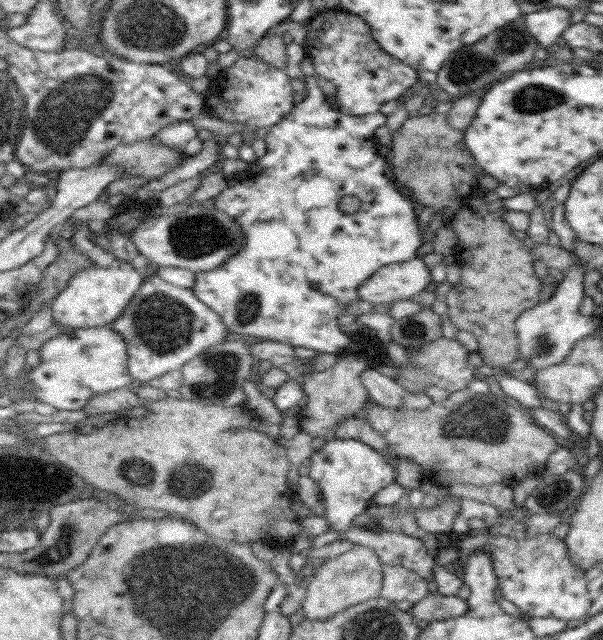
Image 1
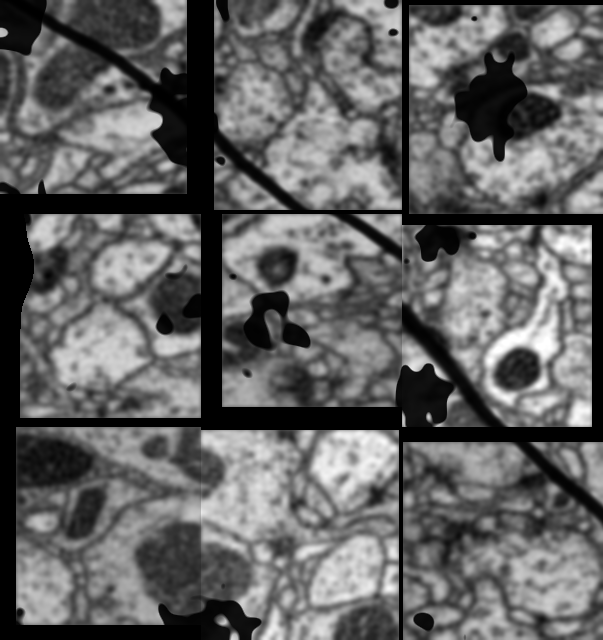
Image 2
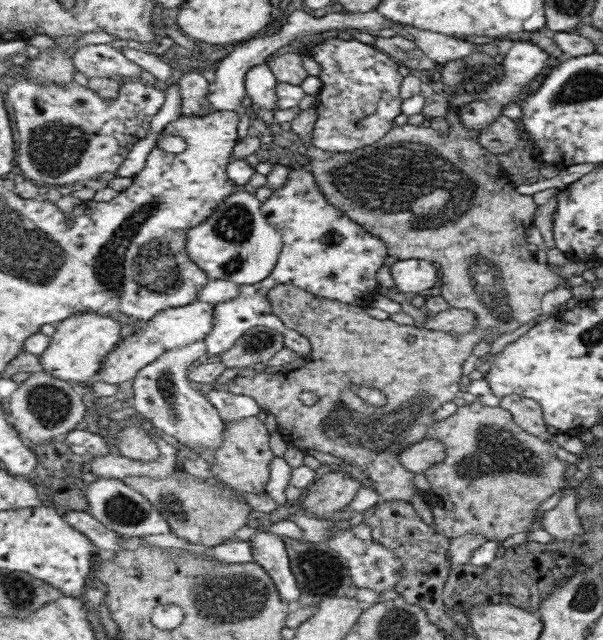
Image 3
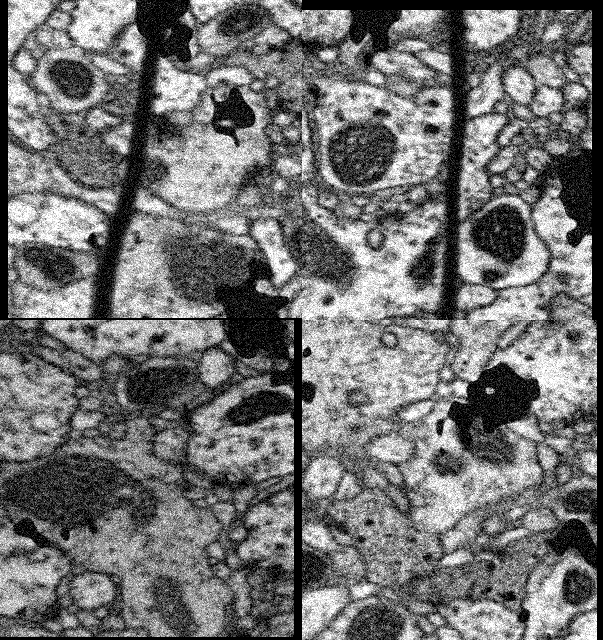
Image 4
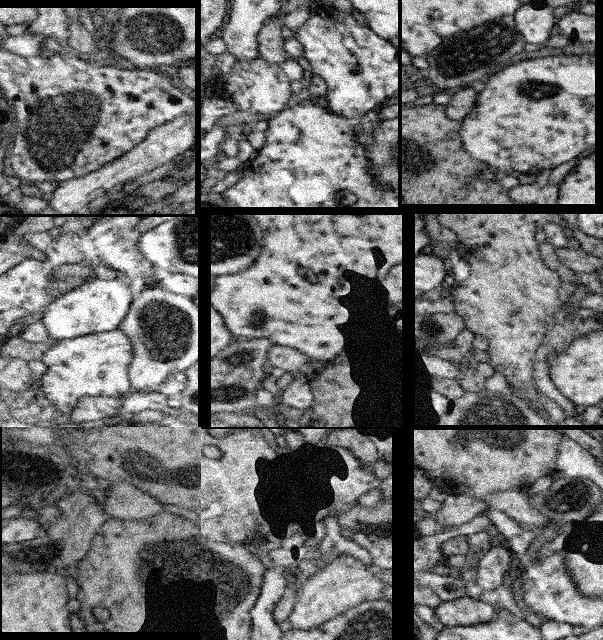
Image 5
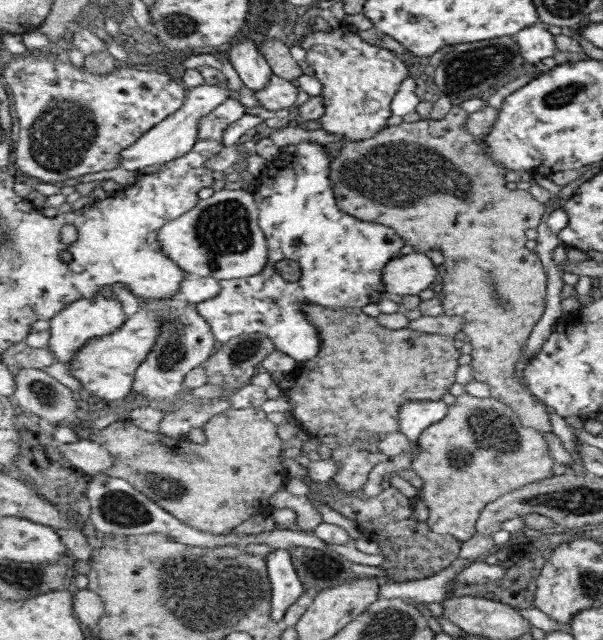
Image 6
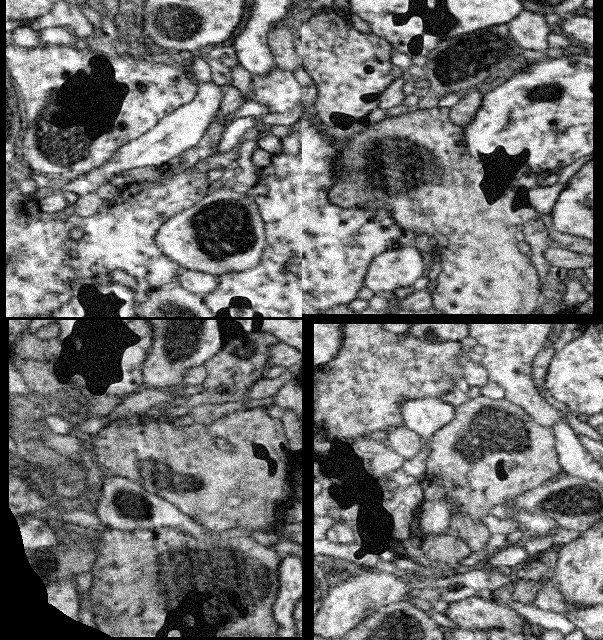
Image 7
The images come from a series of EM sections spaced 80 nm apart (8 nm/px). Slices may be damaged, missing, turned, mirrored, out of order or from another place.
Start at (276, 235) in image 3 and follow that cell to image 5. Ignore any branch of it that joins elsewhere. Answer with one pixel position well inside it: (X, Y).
(221, 238)

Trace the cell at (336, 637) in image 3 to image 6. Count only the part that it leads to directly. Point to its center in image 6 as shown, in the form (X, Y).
(335, 608)

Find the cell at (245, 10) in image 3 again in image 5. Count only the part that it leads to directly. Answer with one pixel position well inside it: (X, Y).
(173, 21)

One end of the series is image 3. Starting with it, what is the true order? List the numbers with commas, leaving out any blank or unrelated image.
3, 4, 6, 7, 5, 1, 2

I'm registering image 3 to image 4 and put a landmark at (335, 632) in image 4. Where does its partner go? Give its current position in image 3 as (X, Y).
(355, 634)

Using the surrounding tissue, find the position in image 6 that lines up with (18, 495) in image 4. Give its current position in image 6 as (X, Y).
(342, 180)

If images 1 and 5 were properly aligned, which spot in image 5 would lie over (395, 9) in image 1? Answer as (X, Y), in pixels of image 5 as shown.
(391, 2)

